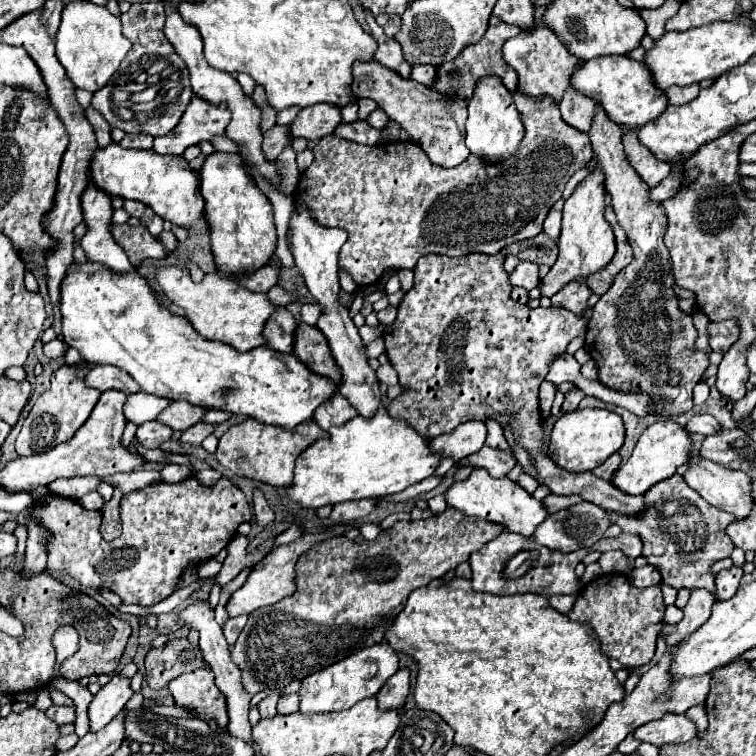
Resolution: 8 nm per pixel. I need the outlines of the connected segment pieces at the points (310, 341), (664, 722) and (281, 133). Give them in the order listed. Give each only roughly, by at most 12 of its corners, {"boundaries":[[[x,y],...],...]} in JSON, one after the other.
{"boundaries":[[[299,324],[293,354],[339,384],[339,368],[319,328]],[[665,714],[633,730],[639,742],[681,744],[697,734],[683,714]],[[291,126],[265,132],[263,150],[277,158],[291,144]]]}

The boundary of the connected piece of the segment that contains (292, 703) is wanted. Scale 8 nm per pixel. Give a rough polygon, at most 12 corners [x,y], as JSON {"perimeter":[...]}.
{"perimeter":[[297,694],[281,696],[277,714],[293,714],[299,710]]}

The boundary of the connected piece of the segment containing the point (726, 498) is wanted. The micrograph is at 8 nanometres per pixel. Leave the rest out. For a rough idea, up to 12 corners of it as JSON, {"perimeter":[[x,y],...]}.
{"perimeter":[[695,456],[687,484],[711,506],[745,518],[751,478]]}

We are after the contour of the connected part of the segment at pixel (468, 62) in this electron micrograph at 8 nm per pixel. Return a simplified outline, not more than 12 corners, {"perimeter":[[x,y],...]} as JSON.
{"perimeter":[[489,18],[485,36],[437,66],[429,90],[471,100],[477,80],[499,76],[507,90],[517,74],[501,56],[517,26]]}

